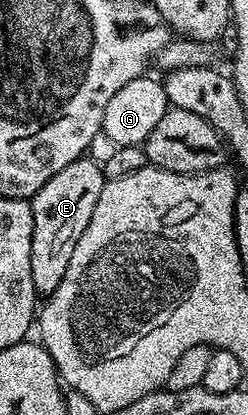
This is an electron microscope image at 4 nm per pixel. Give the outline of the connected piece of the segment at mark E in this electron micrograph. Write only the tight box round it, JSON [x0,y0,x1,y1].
[29,159,105,298]

